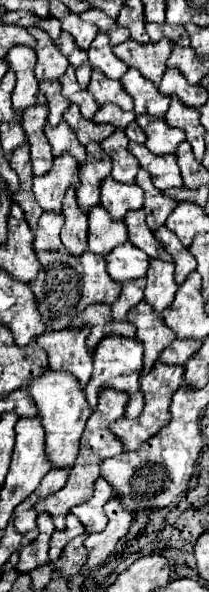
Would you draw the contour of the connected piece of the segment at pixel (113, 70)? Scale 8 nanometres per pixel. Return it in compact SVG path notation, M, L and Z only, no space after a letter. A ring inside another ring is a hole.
M98 31L96 39L92 41L92 45L88 49L88 59L94 69L100 69L110 79L120 79L128 71L124 61L120 61L114 55L114 51L110 47L108 33L102 33L102 31Z

